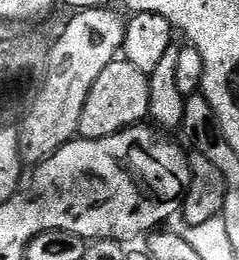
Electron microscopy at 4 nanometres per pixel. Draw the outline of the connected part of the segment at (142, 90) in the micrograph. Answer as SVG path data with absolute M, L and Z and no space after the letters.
M119 58L110 63L108 70L104 70L100 78L96 78L96 86L92 86L88 102L84 102L84 110L80 114L78 136L83 140L108 138L126 128L141 125L149 114L150 82L147 73L136 70L136 66Z

